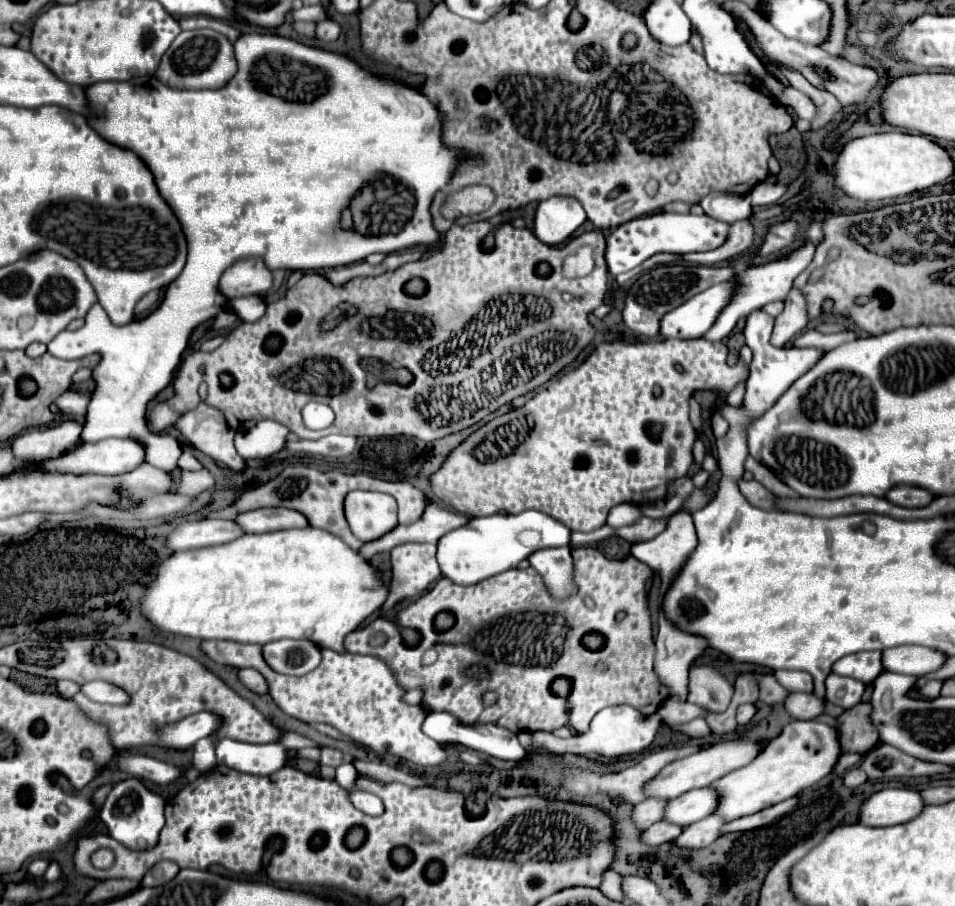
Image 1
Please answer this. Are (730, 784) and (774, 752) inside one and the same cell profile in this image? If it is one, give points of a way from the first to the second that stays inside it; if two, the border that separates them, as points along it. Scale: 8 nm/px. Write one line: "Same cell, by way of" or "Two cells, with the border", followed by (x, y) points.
Same cell, by way of (758, 779)

